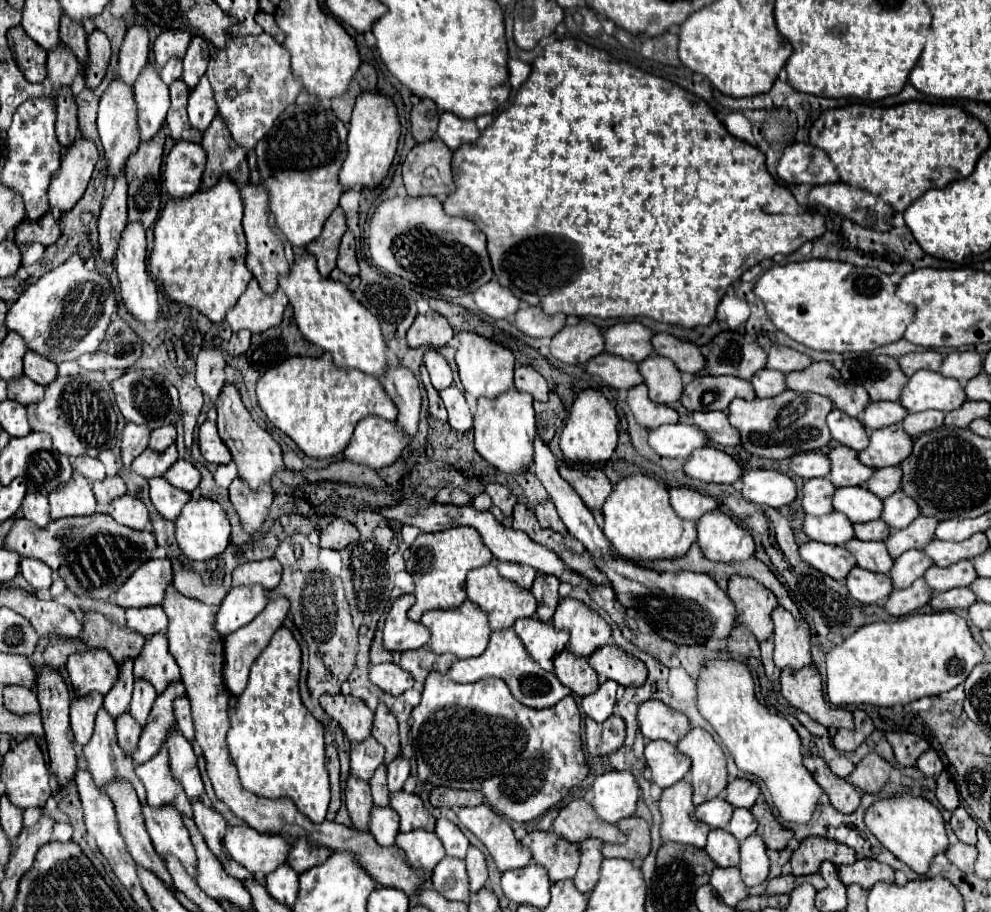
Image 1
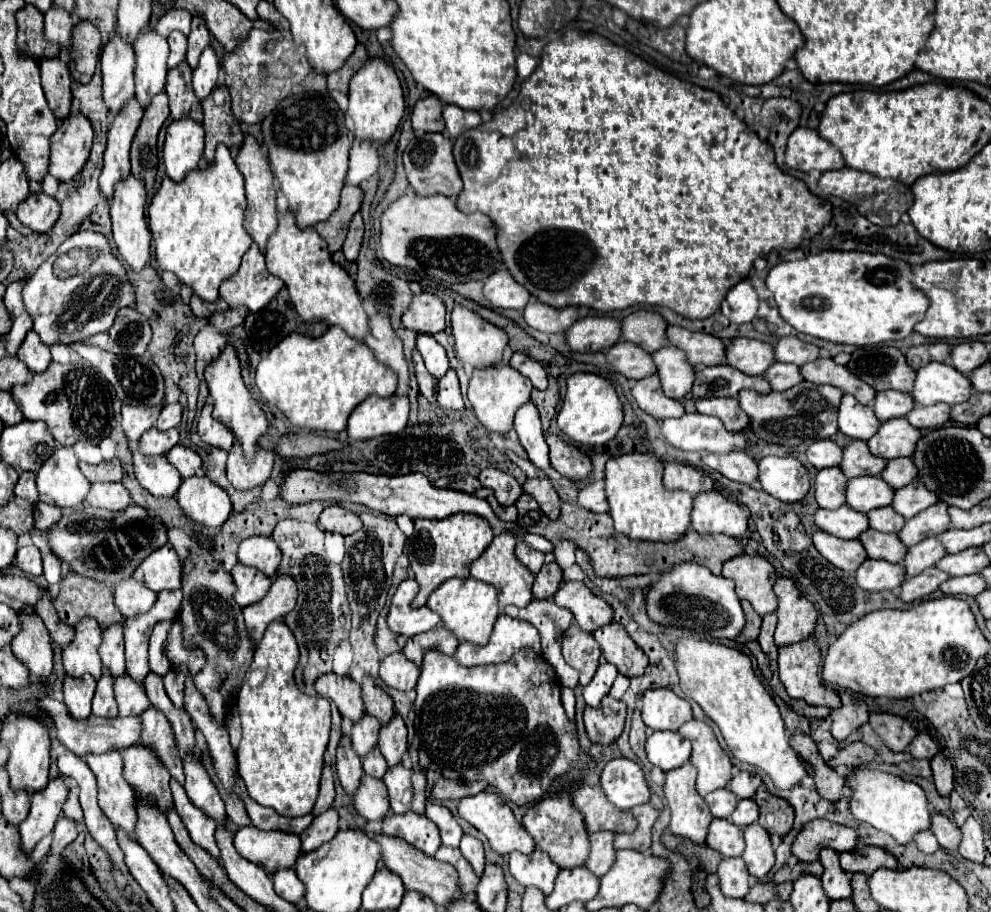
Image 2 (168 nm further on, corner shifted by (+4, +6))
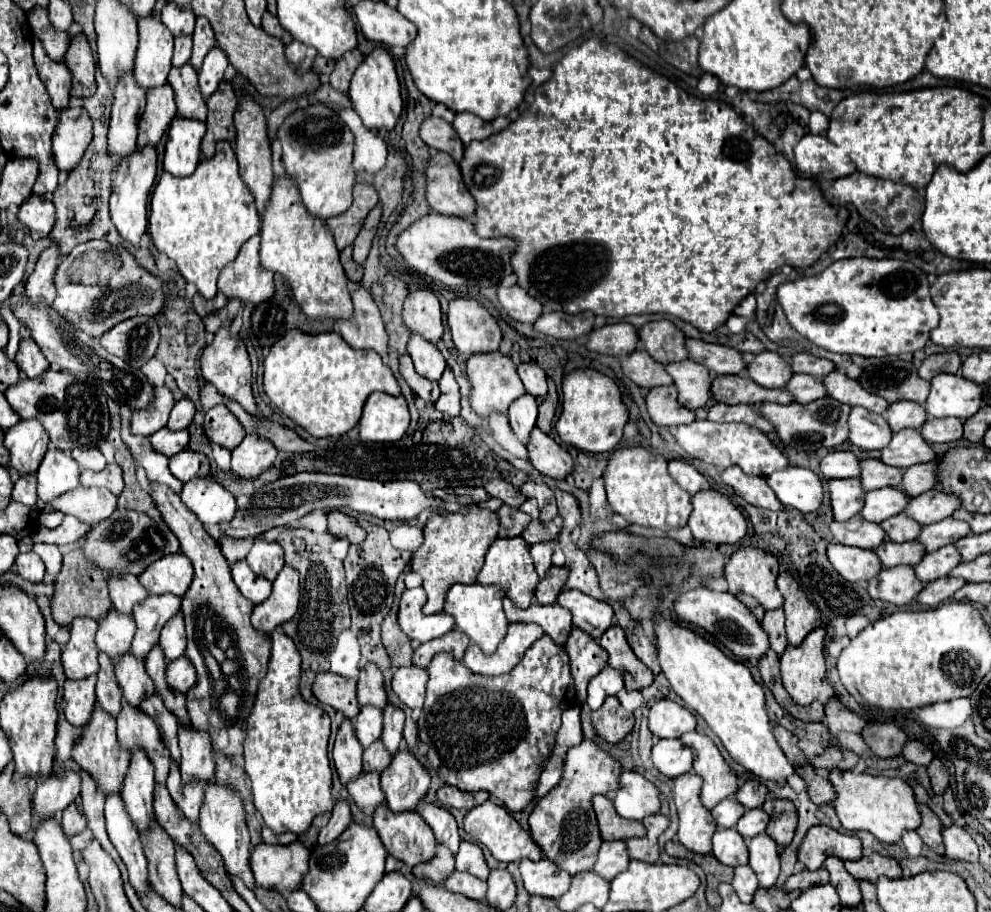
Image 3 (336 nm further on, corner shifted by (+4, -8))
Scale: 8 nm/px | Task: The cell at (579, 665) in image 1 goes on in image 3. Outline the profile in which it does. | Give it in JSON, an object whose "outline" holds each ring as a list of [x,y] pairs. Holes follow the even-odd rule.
{"outline":[[[572,628],[566,642],[566,652],[570,656],[570,668],[578,690],[578,700],[586,702],[586,686],[592,676],[596,676],[608,662],[608,652],[594,640],[584,634],[584,630]]]}

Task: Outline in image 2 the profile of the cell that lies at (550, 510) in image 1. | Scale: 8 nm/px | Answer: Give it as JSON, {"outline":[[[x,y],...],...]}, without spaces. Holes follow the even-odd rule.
{"outline":[[[546,478],[526,480],[522,488],[524,488],[526,494],[530,494],[538,502],[542,514],[550,516],[552,520],[556,520],[560,516],[560,498]]]}

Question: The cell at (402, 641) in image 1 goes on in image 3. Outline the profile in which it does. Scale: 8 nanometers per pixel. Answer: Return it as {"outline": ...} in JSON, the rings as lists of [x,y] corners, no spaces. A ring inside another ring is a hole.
{"outline":[[[424,588],[404,590],[400,600],[398,622],[400,628],[416,642],[428,642],[432,638],[444,636],[454,628],[454,618],[450,614],[424,614],[422,606],[426,604]]]}

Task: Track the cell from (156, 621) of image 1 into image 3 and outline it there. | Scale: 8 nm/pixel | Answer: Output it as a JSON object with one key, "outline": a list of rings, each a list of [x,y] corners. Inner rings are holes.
{"outline":[[[128,574],[128,578],[108,578],[110,598],[114,608],[118,608],[124,614],[132,614],[132,608],[136,602],[142,602],[146,598],[144,586],[140,586],[138,576]]]}

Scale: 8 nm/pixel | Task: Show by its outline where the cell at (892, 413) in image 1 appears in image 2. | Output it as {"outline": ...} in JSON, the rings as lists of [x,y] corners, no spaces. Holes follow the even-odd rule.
{"outline":[[[886,390],[886,392],[878,392],[876,400],[872,404],[874,414],[880,422],[896,418],[896,416],[906,416],[914,406],[914,400],[910,394],[904,392],[896,392],[896,390]]]}

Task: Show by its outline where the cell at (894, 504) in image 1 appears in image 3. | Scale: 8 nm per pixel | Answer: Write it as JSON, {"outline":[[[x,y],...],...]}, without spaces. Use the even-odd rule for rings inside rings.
{"outline":[[[940,486],[916,496],[910,500],[908,508],[904,510],[910,518],[914,518],[918,524],[934,524],[938,520],[944,520],[954,514],[954,510],[960,508],[960,498],[956,494],[944,494]]]}

